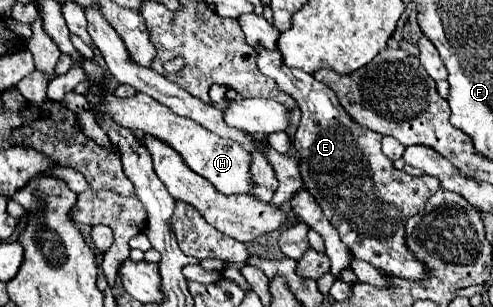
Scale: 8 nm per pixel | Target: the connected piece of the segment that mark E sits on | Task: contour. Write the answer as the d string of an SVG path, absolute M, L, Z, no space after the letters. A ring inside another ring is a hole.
M257 46L257 66L265 76L277 82L279 90L291 94L299 104L303 116L293 146L299 152L305 188L315 196L327 220L337 228L351 256L373 264L391 278L409 282L427 278L427 266L407 250L405 220L423 210L425 202L439 190L439 180L427 174L409 176L397 170L381 152L381 136L353 122L331 88L303 70L285 66L277 50Z

